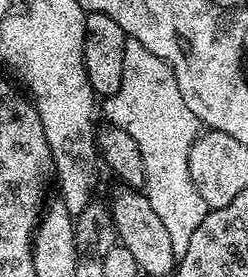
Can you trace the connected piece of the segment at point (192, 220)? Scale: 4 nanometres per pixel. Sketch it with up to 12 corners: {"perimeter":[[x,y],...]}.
{"perimeter":[[127,39],[107,121],[132,134],[144,195],[180,258],[208,211],[200,135],[168,65]]}

